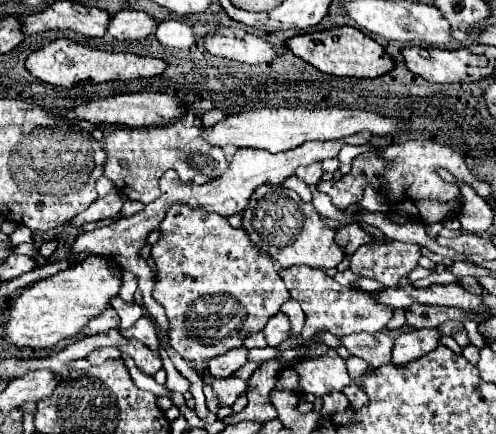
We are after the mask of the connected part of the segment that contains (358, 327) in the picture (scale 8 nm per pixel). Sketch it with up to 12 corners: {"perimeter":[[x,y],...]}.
{"perimeter":[[321,268],[281,270],[305,312],[305,346],[317,330],[375,334],[395,308],[341,286]]}

